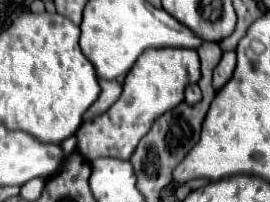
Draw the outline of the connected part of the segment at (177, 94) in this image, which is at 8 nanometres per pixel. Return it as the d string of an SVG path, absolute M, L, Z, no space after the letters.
M158 48L146 50L138 64L126 74L124 90L120 98L92 122L86 122L78 130L78 150L86 160L102 156L116 156L128 160L138 146L140 138L150 130L152 122L170 108L176 108L184 100L184 88L200 80L200 60L196 50L188 48Z

